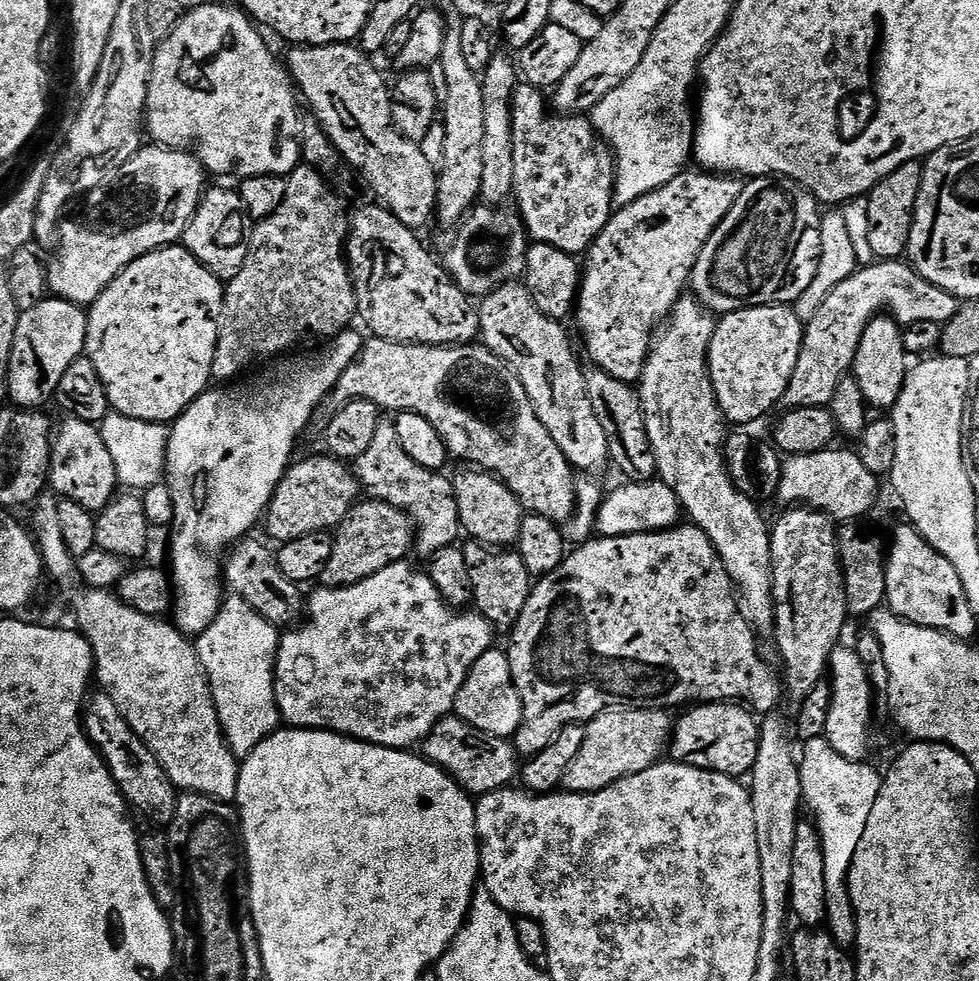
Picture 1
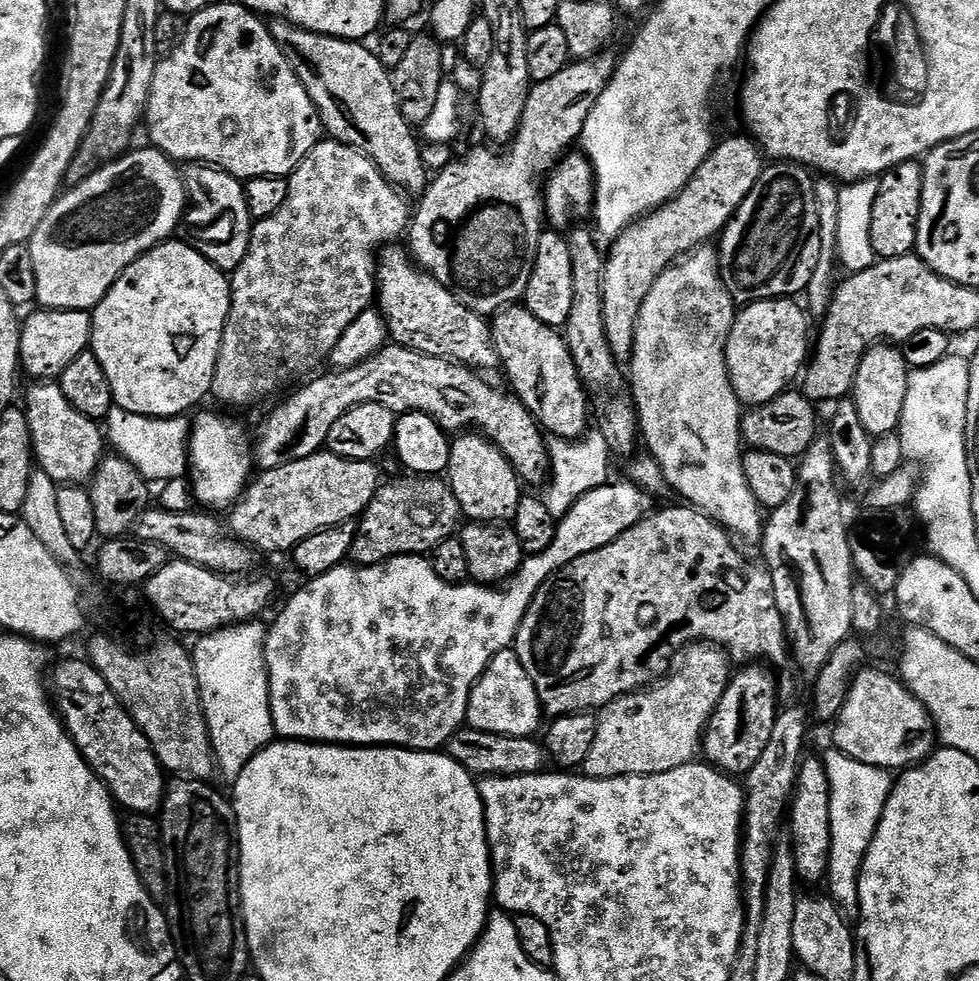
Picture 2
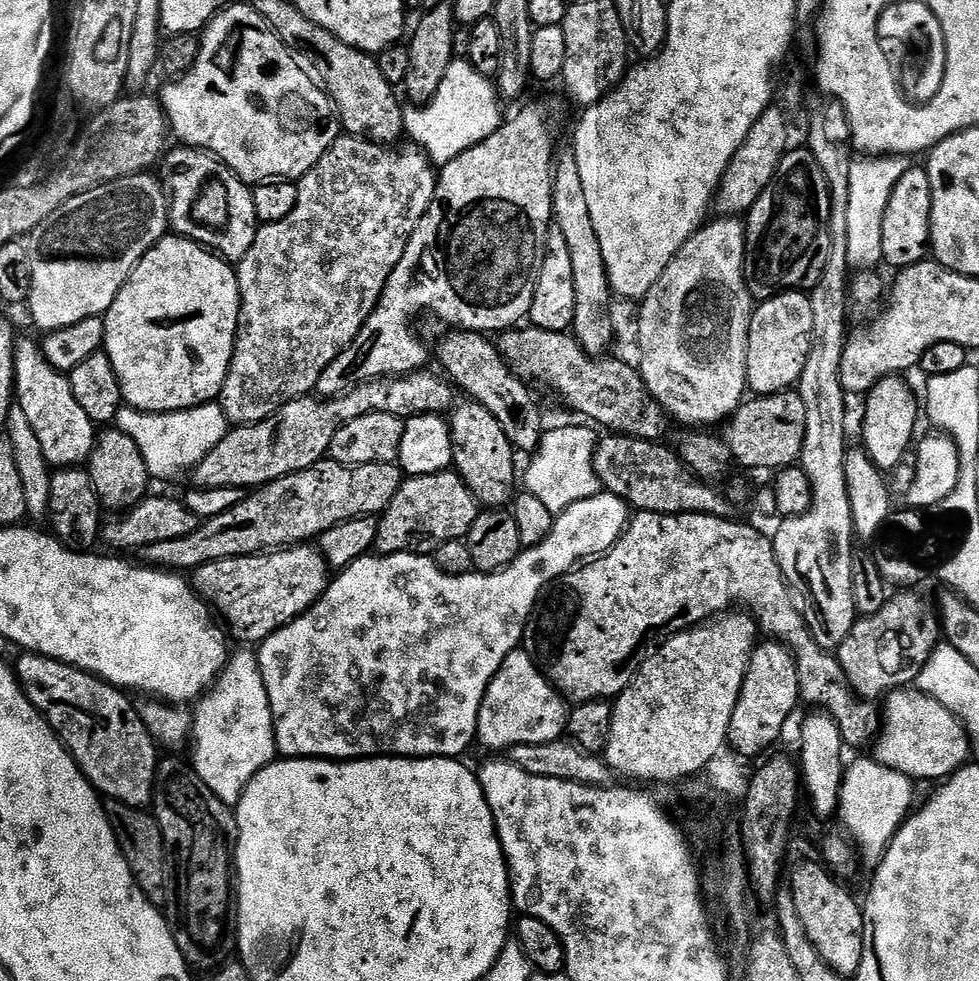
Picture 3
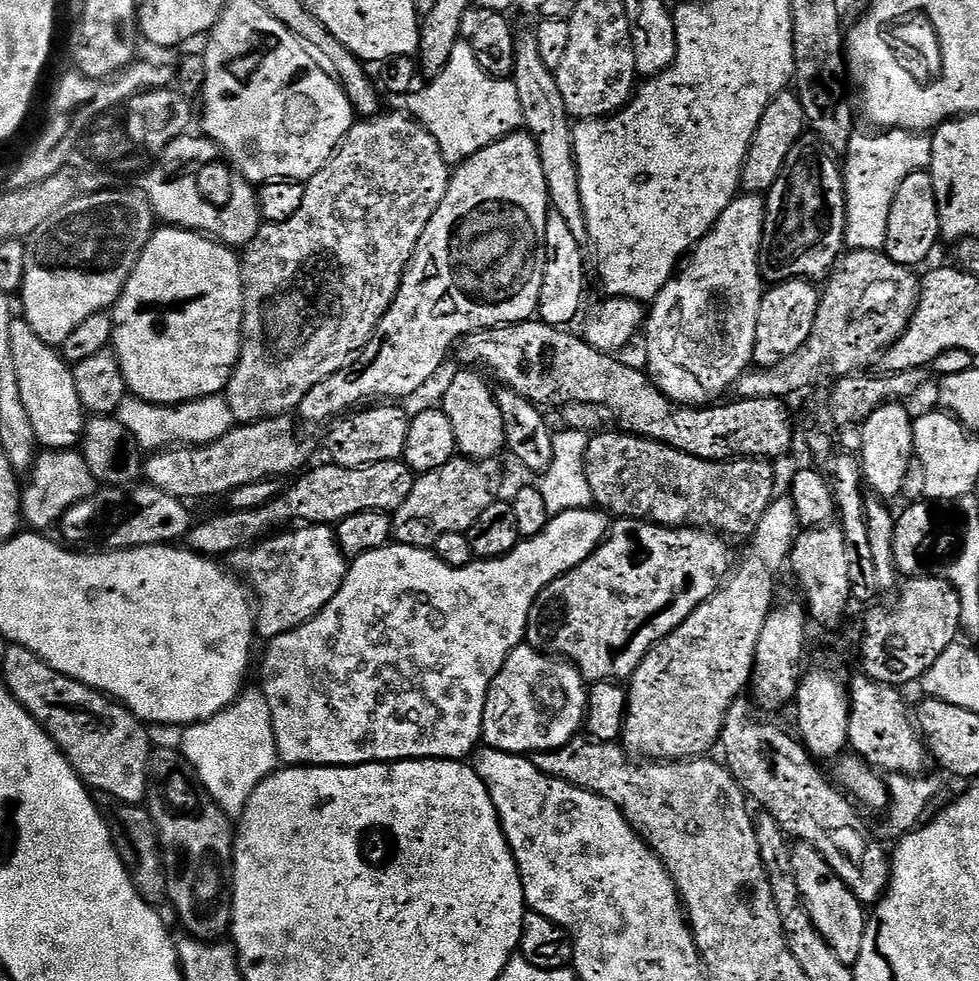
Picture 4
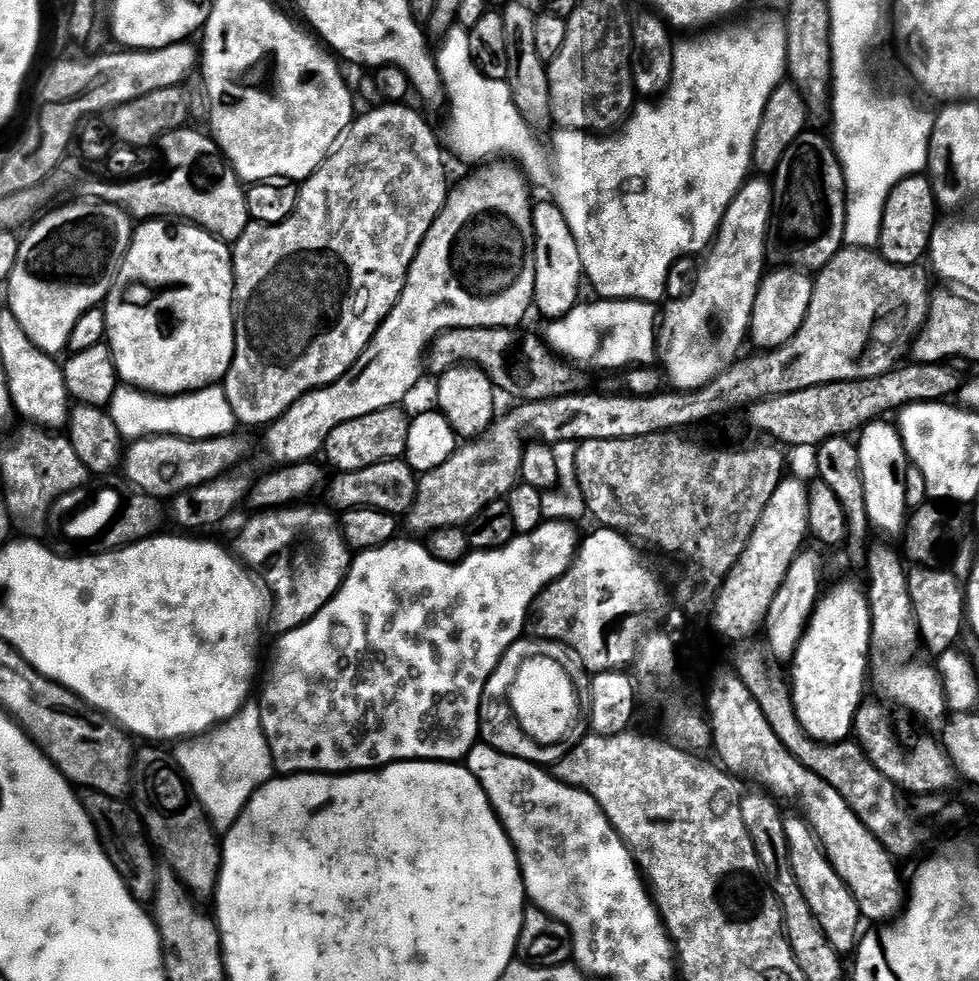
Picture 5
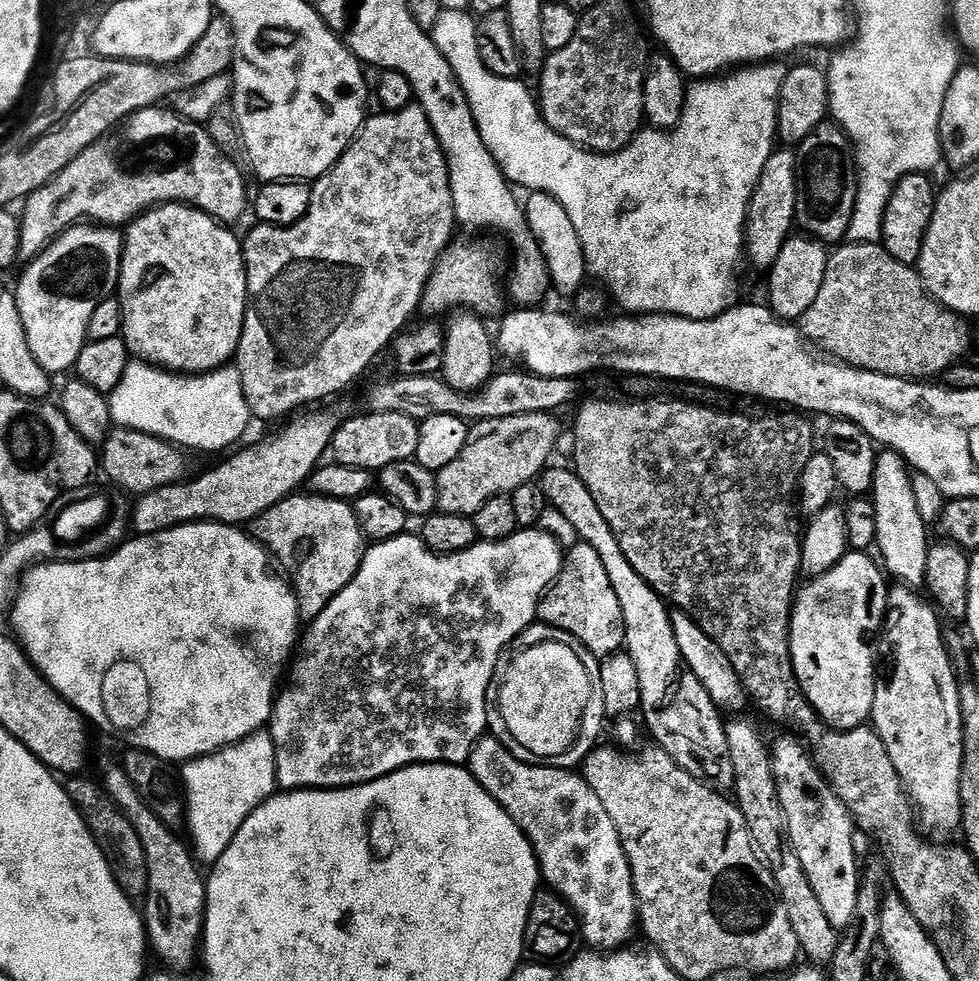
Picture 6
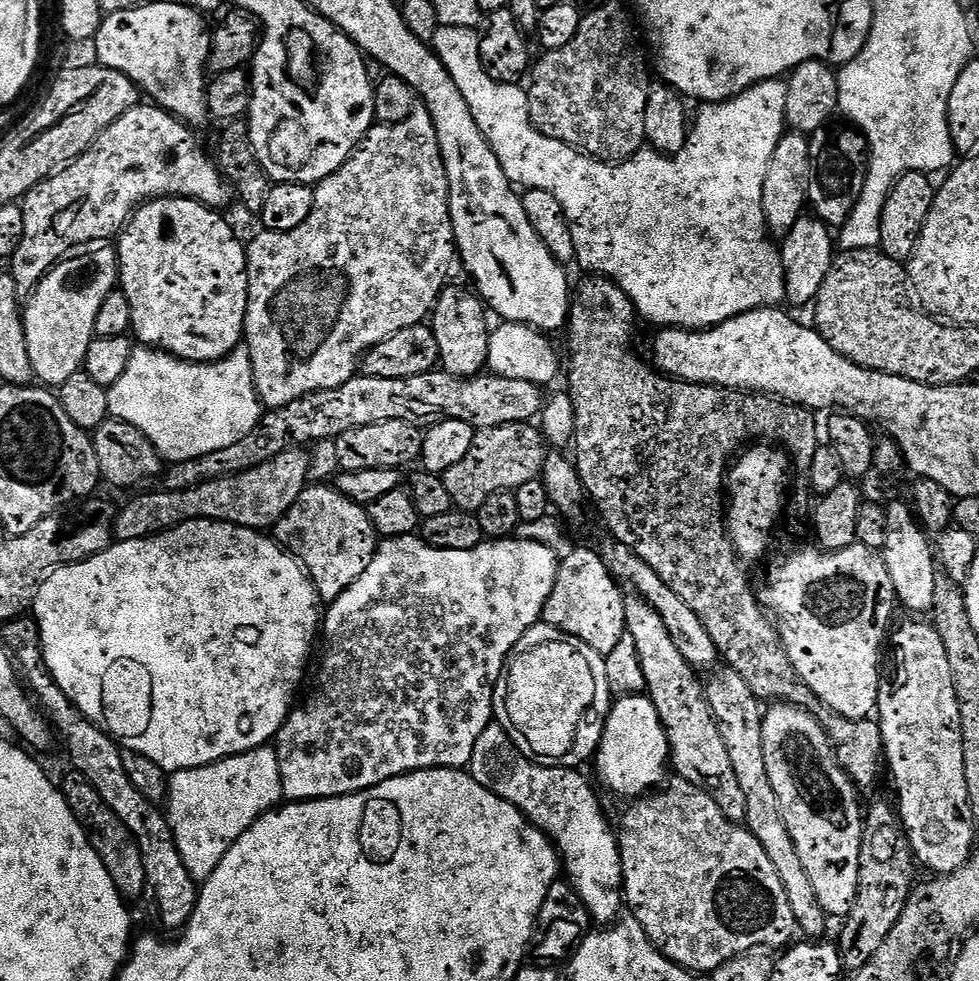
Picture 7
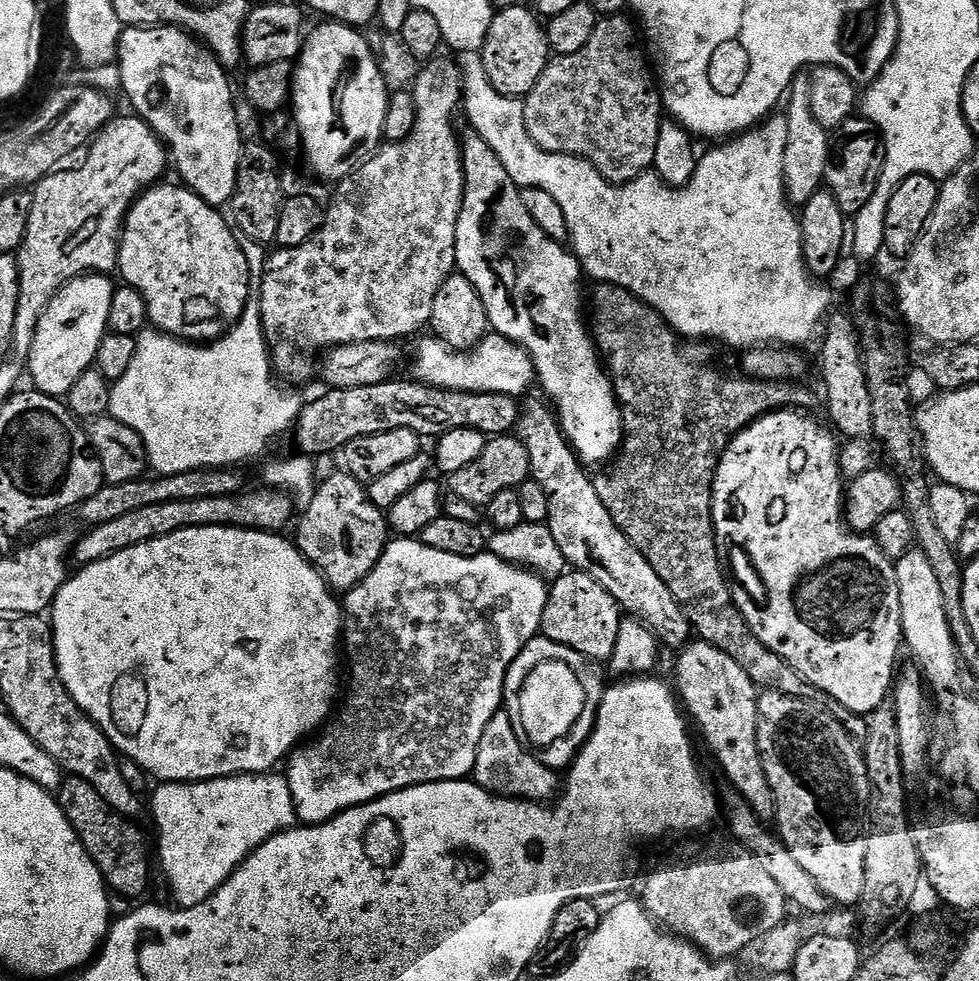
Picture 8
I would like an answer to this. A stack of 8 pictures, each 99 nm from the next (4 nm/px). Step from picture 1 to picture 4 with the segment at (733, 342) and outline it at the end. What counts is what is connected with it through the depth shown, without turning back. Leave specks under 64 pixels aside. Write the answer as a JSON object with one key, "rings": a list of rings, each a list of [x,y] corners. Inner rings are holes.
{"rings":[[[804,278],[787,280],[784,284],[769,287],[761,295],[760,309],[756,315],[756,344],[752,347],[753,361],[761,369],[781,364],[812,336],[816,311],[820,305],[820,292],[812,284],[815,283]]]}

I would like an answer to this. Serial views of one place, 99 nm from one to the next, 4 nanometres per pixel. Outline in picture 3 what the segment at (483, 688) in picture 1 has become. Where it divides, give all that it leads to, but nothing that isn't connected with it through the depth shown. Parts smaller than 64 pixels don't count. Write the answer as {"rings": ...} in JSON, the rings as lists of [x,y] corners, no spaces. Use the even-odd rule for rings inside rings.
{"rings":[[[527,651],[512,652],[488,683],[480,702],[476,740],[488,748],[507,750],[519,744],[545,744],[563,737],[567,731],[570,706]]]}

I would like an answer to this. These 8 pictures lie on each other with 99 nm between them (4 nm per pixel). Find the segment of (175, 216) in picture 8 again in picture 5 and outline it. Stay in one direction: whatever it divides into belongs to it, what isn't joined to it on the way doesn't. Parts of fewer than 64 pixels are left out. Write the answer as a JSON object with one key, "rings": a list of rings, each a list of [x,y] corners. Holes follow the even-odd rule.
{"rings":[[[168,218],[143,221],[132,233],[132,245],[124,259],[116,287],[108,295],[106,309],[108,314],[107,343],[116,358],[116,371],[125,385],[139,388],[157,396],[182,396],[186,392],[201,392],[204,388],[219,385],[227,377],[232,359],[236,357],[236,274],[232,271],[233,249],[219,236],[200,227],[195,222],[173,222]]]}

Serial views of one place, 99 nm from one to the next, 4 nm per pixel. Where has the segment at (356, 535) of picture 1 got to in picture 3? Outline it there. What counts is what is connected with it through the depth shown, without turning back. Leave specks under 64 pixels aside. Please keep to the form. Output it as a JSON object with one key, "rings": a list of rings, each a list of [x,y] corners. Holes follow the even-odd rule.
{"rings":[[[449,470],[429,476],[409,476],[401,483],[400,489],[396,491],[396,497],[389,502],[388,507],[379,517],[380,525],[377,523],[374,528],[374,544],[384,554],[390,552],[432,554],[447,540],[464,540],[470,526],[474,526],[477,515],[478,501],[455,471]]]}

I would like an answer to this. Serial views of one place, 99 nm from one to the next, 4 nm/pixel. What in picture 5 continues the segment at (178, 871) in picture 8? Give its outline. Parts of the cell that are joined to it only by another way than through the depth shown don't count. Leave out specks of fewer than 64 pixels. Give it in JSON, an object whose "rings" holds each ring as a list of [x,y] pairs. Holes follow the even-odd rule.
{"rings":[[[245,706],[227,723],[187,742],[177,743],[175,748],[174,759],[180,763],[212,827],[220,834],[234,826],[244,807],[252,801],[252,795],[274,776],[270,742],[262,726],[262,714],[256,706]]]}

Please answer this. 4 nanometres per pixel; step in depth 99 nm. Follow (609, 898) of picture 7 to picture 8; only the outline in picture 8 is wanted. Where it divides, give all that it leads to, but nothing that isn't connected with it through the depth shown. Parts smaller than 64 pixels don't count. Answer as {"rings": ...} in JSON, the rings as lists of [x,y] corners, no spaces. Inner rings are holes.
{"rings":[[[501,710],[490,718],[482,738],[478,742],[476,761],[472,766],[475,783],[497,796],[544,802],[552,791],[555,793],[557,773],[533,754],[514,734],[507,712]]]}

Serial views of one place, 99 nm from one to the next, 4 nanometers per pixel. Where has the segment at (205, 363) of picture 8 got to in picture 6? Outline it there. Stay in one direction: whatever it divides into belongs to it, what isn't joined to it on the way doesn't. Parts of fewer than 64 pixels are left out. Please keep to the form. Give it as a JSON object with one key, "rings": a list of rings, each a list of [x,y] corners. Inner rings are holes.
{"rings":[[[147,362],[129,363],[122,382],[107,397],[113,425],[133,428],[136,432],[145,432],[167,440],[181,449],[201,448],[204,452],[220,452],[231,444],[239,445],[244,431],[248,428],[250,413],[242,390],[240,372],[235,366],[217,368],[215,372],[203,374],[173,374],[159,366]]]}

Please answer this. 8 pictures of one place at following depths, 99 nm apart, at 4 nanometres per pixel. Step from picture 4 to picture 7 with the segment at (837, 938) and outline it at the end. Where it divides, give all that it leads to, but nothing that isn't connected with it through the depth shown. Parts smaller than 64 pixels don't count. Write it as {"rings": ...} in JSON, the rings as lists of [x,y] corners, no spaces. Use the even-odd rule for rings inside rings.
{"rings":[[[779,702],[773,703],[769,708],[772,709],[763,713],[760,722],[762,758],[766,758],[766,774],[770,778],[770,786],[774,786],[780,816],[794,842],[798,862],[802,862],[802,870],[806,870],[806,878],[810,878],[810,886],[814,888],[820,909],[829,917],[843,918],[854,905],[859,886],[862,808],[860,812],[856,805],[857,789],[837,764],[828,733],[820,725],[819,719],[815,715],[812,717],[813,713],[809,709]]]}

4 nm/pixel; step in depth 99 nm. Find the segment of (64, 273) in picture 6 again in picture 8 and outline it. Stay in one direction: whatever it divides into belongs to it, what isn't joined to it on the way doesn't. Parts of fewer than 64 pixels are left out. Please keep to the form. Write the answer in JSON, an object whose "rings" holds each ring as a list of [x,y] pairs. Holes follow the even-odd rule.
{"rings":[[[77,274],[67,282],[60,285],[52,293],[49,301],[44,306],[43,312],[36,317],[36,326],[32,333],[32,344],[28,347],[26,357],[26,372],[34,383],[34,388],[48,396],[62,398],[67,395],[78,377],[94,364],[96,350],[100,339],[106,334],[108,324],[108,310],[111,304],[114,284],[104,274]]]}

